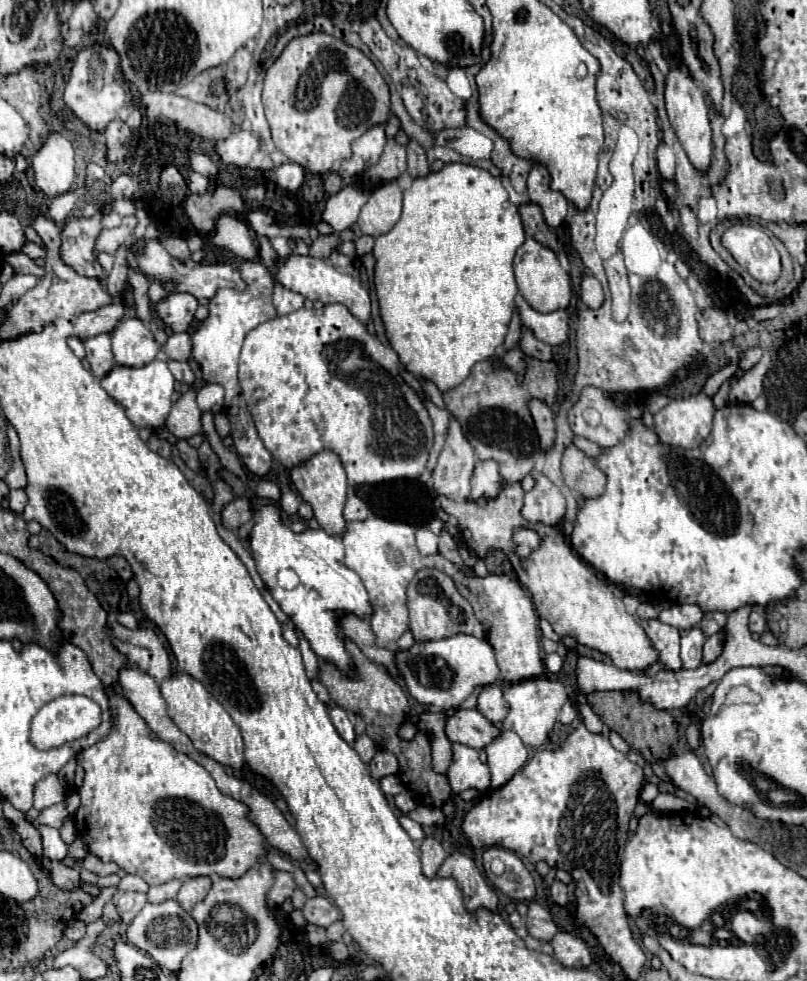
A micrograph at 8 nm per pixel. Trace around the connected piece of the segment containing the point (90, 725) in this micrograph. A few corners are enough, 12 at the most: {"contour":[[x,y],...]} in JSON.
{"contour":[[83,695],[49,701],[31,723],[31,741],[53,749],[101,723]]}

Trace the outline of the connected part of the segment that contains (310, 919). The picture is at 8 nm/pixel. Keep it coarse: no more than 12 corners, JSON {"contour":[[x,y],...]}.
{"contour":[[327,897],[307,899],[307,923],[329,927],[341,919],[339,909]]}

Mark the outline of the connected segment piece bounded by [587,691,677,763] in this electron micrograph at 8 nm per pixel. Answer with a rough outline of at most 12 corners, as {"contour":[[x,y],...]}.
{"contour":[[589,693],[599,719],[647,761],[671,755],[675,719],[637,693]]}

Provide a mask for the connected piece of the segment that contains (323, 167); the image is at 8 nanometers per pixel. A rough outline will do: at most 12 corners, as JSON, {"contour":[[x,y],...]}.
{"contour":[[327,33],[269,67],[275,147],[323,175],[389,121],[389,87]]}

